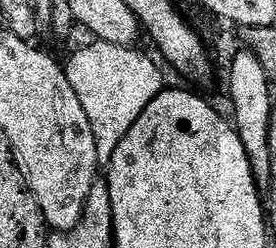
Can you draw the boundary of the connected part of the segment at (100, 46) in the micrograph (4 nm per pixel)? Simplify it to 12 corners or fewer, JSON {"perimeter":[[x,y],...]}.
{"perimeter":[[93,40],[64,65],[101,163],[166,88],[139,48]]}

